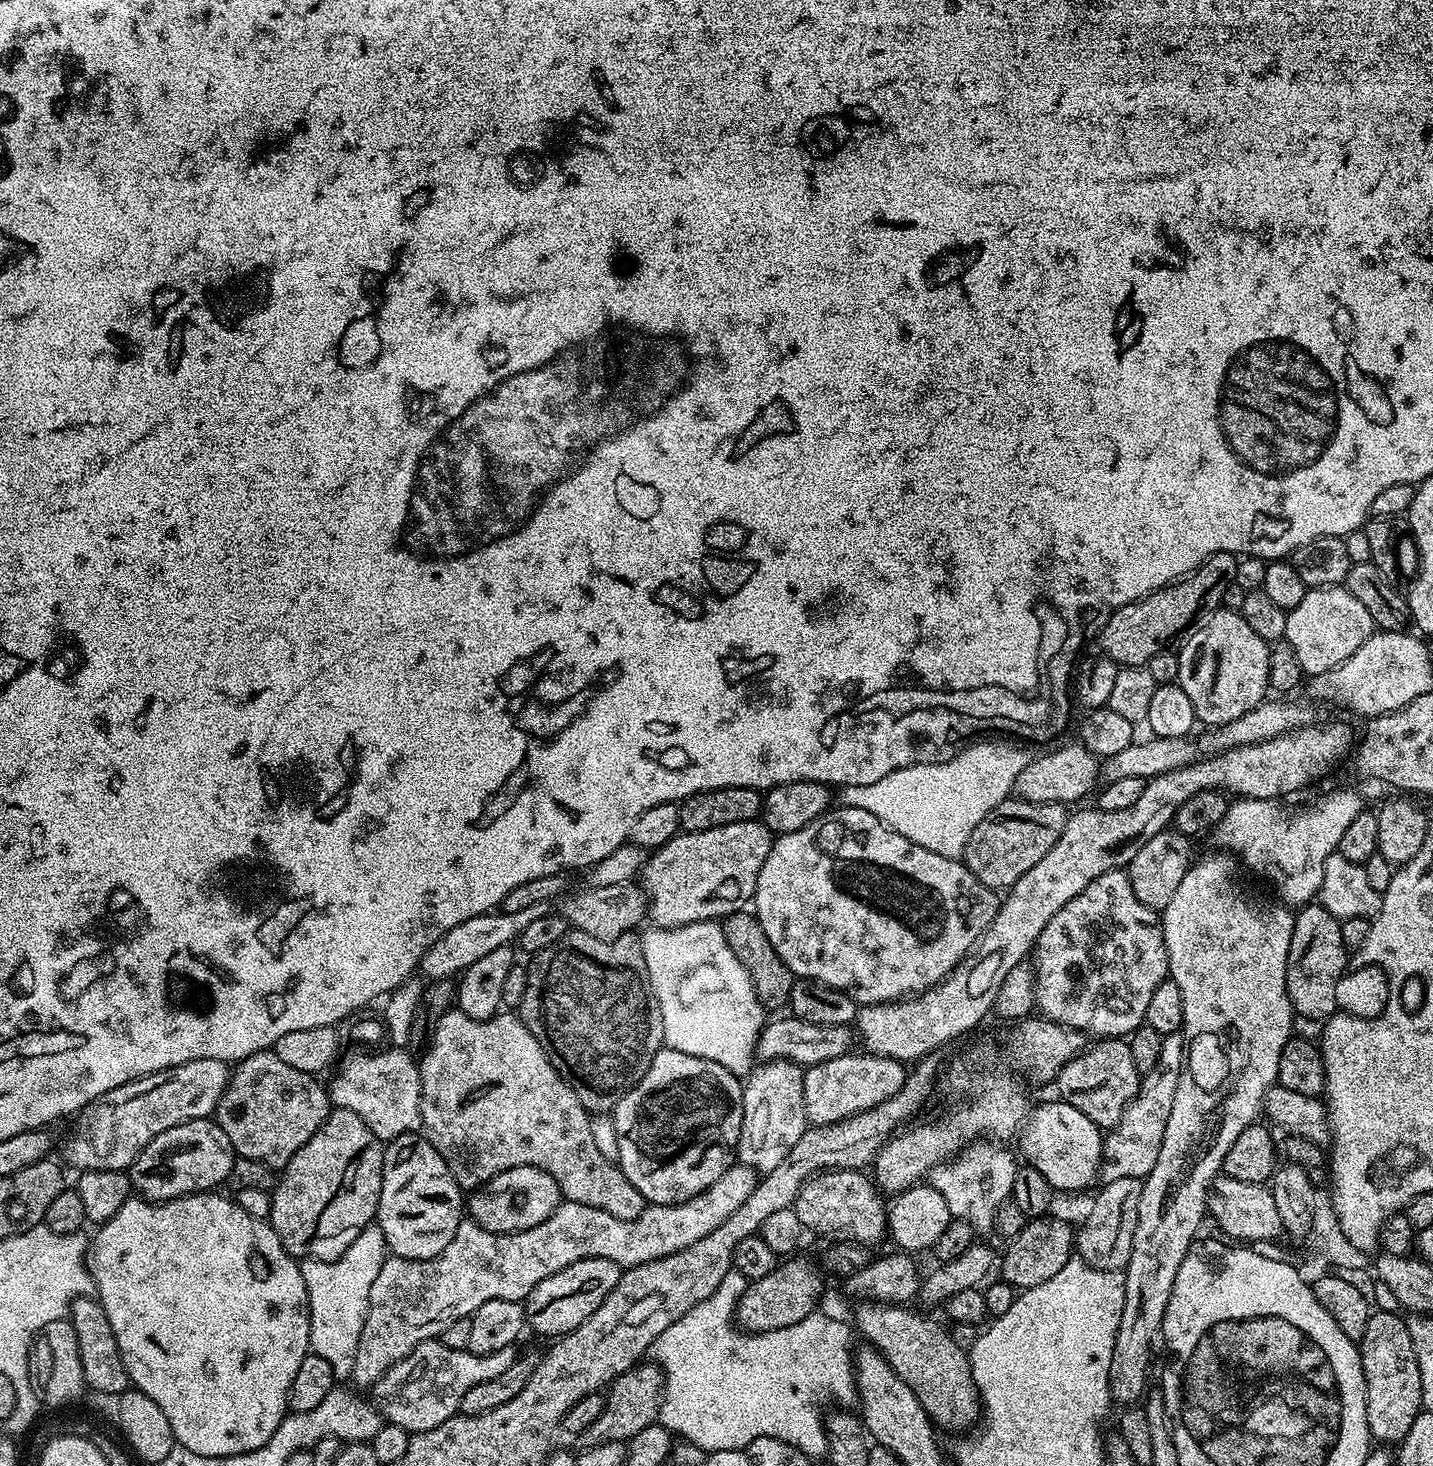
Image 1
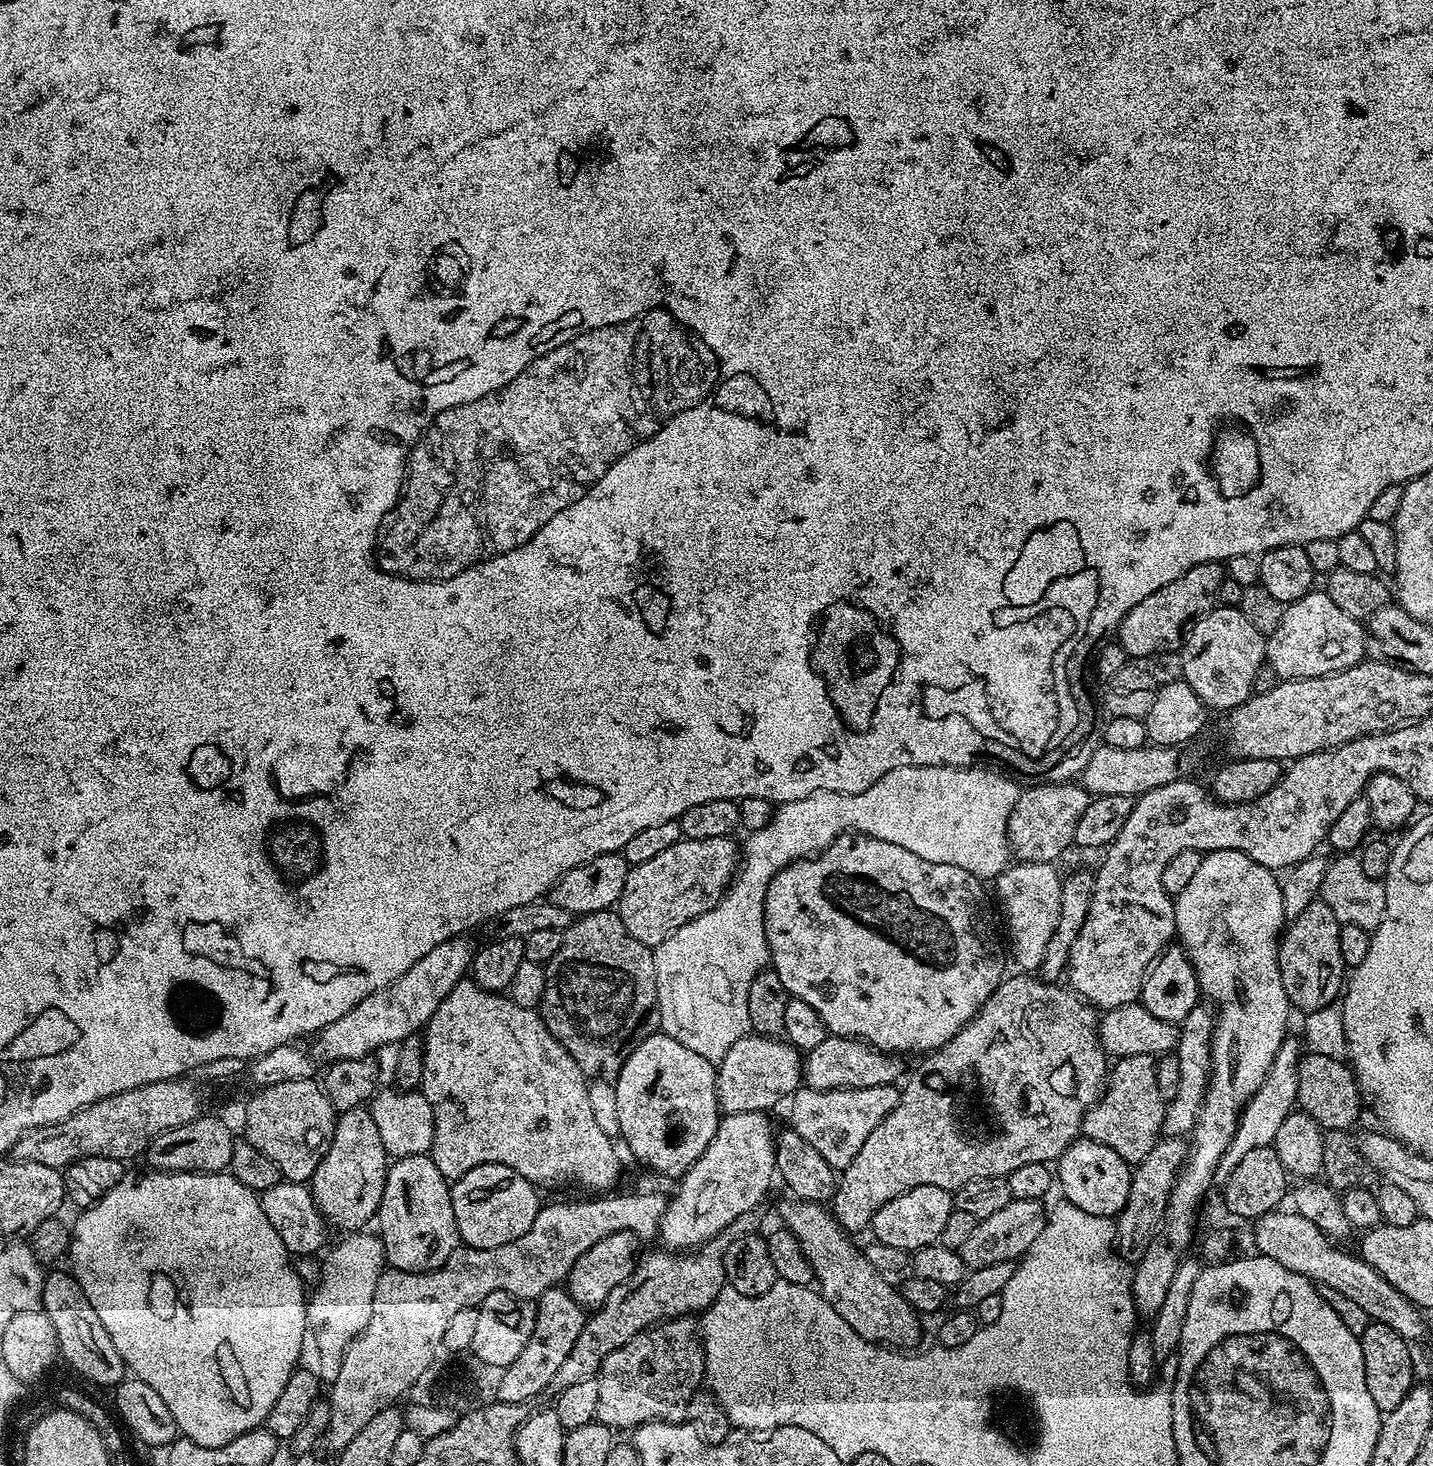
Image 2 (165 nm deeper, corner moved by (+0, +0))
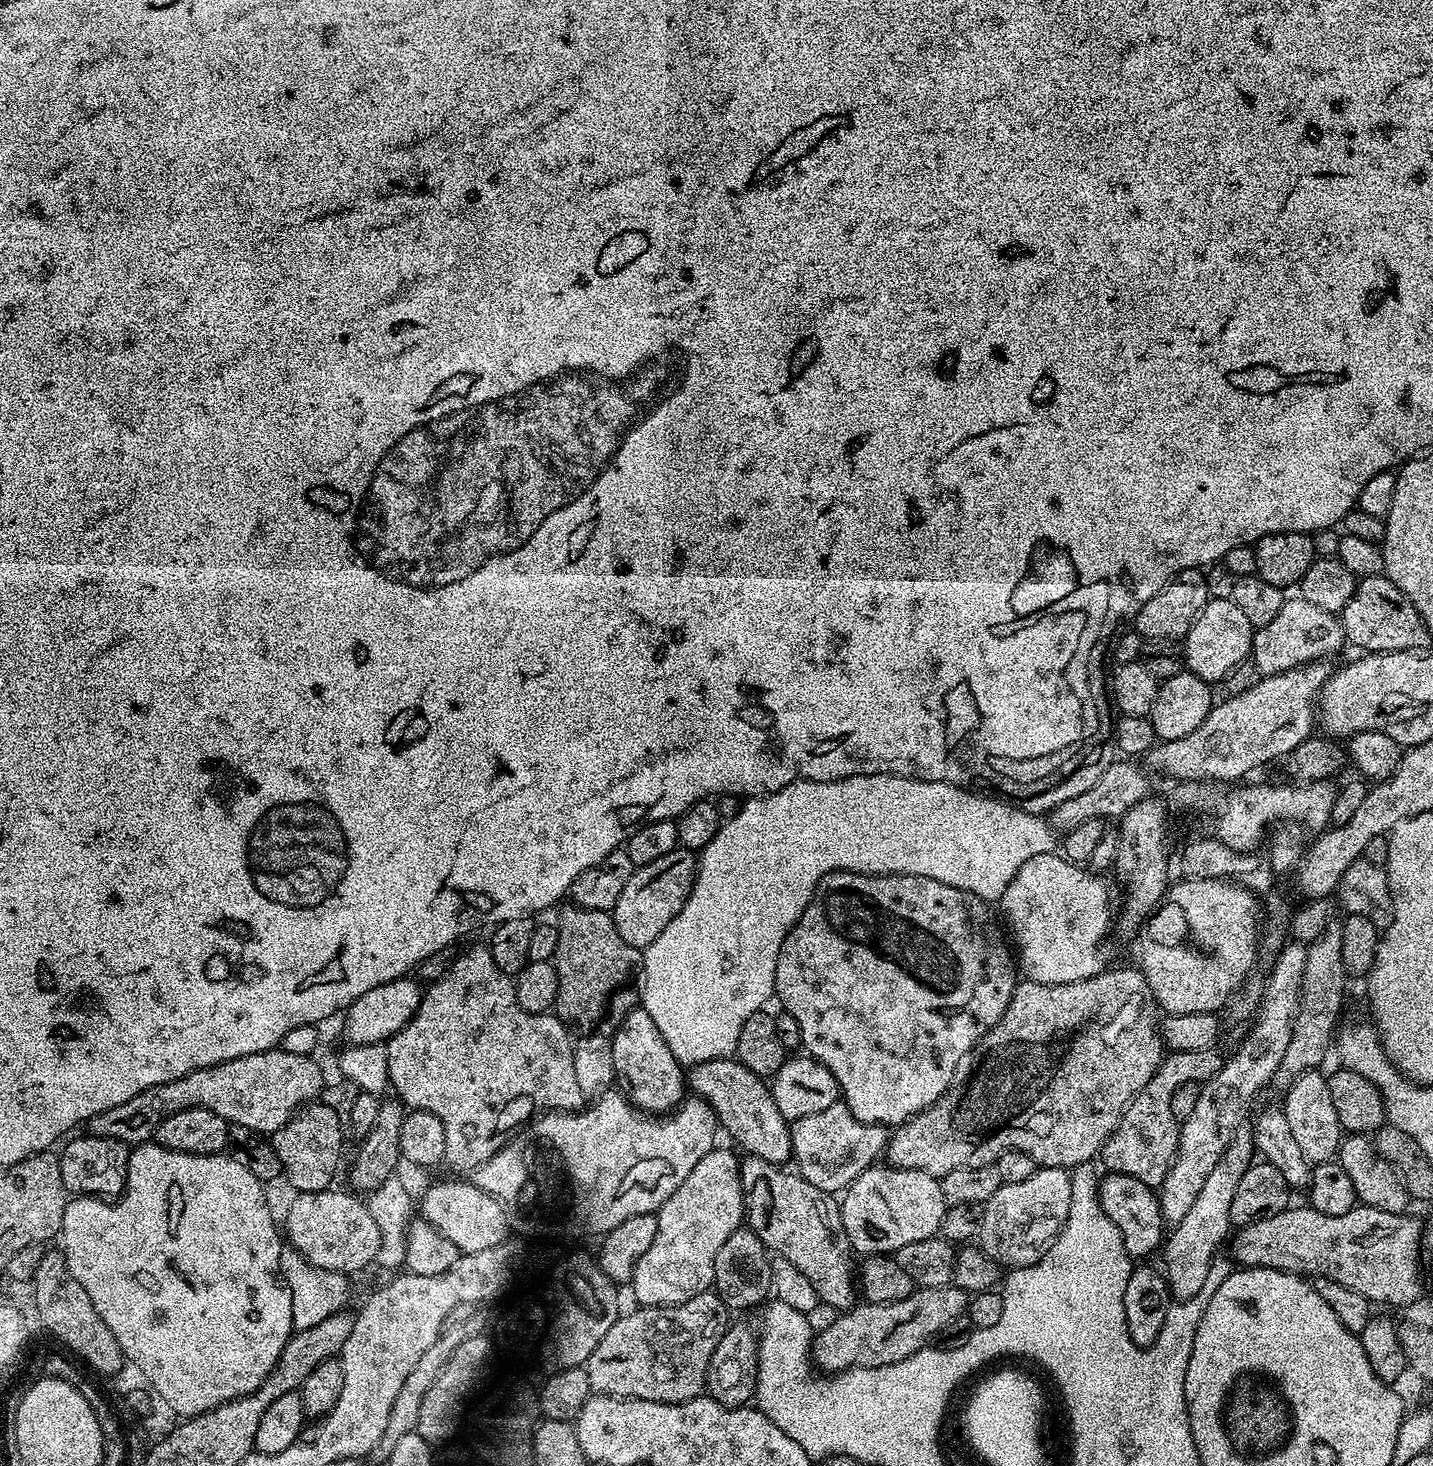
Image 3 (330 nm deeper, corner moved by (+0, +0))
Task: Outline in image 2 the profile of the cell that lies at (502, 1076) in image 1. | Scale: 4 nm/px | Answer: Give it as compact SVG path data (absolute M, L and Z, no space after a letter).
M465 978L458 982L458 986L454 986L454 990L450 990L450 994L446 994L442 1006L438 1006L438 1010L434 1010L434 1014L428 1019L422 1035L424 1037L424 1069L419 1091L423 1092L426 1102L430 1102L434 1114L434 1142L430 1155L434 1166L442 1170L442 1174L449 1182L462 1178L462 1174L474 1170L474 1166L501 1164L518 1170L522 1178L526 1178L531 1184L541 1189L560 1188L563 1184L577 1184L578 1187L585 1188L588 1191L585 1193L588 1194L604 1194L615 1189L612 1187L620 1180L620 1156L612 1145L615 1144L613 1137L602 1134L598 1122L594 1122L594 1114L590 1110L589 1081L574 1058L555 1040L550 1030L544 1025L539 1011L518 1006L506 994L482 990L473 980Z

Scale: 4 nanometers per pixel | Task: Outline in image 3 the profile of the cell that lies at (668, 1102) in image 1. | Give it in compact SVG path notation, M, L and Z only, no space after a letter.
M633 1006L622 1018L616 1032L611 1033L614 1058L614 1084L623 1092L634 1108L649 1114L667 1114L686 1096L686 1072L680 1061L674 1058L666 1038L654 1026L654 1018L643 1006Z

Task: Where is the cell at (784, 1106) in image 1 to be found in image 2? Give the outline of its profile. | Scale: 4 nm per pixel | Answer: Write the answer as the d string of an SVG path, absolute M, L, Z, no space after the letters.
M743 1112L742 1114L727 1114L721 1119L718 1130L706 1146L702 1158L690 1166L690 1170L679 1177L676 1197L669 1199L666 1210L662 1214L658 1240L668 1250L695 1250L709 1240L727 1232L728 1227L739 1216L747 1216L764 1200L768 1187L772 1184L772 1176L777 1175L776 1146L774 1143L774 1127L763 1112Z

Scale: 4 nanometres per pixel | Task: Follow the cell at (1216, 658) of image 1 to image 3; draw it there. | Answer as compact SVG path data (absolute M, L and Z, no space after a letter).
M1209 599L1182 641L1187 671L1211 685L1224 681L1234 666L1251 657L1253 631L1252 623L1246 619L1246 614L1242 614L1242 610L1238 610L1238 606L1234 606L1232 599Z

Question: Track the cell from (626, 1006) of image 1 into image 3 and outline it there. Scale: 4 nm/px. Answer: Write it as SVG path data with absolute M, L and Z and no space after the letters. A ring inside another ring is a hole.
M567 907L559 909L558 950L554 957L558 984L626 984L630 990L630 966L634 966L634 962L642 962L641 949L630 946L630 942L622 939L609 913ZM576 946L588 946L592 950L574 950Z

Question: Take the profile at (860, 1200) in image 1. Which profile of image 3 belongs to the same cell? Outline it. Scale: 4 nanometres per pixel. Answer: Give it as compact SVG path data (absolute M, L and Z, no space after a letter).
M735 1058L693 1064L687 1069L686 1084L714 1110L719 1127L728 1131L731 1143L749 1156L771 1164L787 1165L792 1160L792 1129L778 1114L771 1087Z

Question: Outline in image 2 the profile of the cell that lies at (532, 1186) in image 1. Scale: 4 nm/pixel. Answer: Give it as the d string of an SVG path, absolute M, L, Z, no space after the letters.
M483 1164L474 1166L462 1178L458 1178L452 1185L452 1209L454 1210L454 1222L458 1226L458 1234L461 1241L469 1248L497 1248L506 1246L506 1242L514 1242L534 1226L534 1218L542 1207L541 1193L537 1185L531 1184L518 1170L501 1164Z

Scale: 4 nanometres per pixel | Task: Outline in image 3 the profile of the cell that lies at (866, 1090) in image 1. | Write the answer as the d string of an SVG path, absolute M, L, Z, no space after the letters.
M843 1102L826 1106L819 1114L806 1114L806 1118L791 1121L792 1160L795 1171L810 1186L833 1194L843 1193L851 1186L854 1178L867 1168L873 1167L876 1160L885 1155L890 1139L890 1132L885 1125L867 1124L858 1118Z

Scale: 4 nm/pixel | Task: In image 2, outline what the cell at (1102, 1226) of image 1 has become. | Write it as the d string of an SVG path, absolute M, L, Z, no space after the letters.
M1161 1138L1157 1140L1154 1150L1150 1150L1150 1154L1146 1154L1143 1162L1135 1165L1130 1186L1130 1198L1115 1221L1116 1239L1121 1249L1136 1248L1135 1250L1140 1250L1147 1245L1150 1233L1153 1231L1148 1204L1163 1206L1168 1201L1170 1190L1176 1181L1176 1173L1183 1168L1184 1161L1188 1158L1188 1150L1189 1145L1183 1139Z

